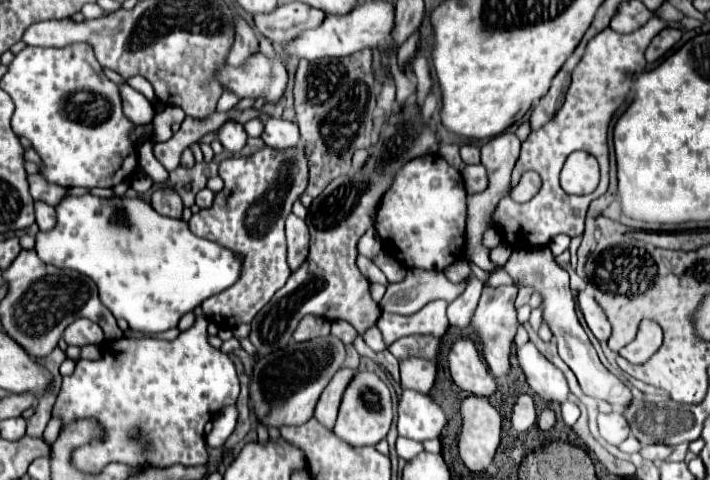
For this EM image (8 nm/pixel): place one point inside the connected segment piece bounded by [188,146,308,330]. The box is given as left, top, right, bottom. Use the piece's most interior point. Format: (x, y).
(248, 214)

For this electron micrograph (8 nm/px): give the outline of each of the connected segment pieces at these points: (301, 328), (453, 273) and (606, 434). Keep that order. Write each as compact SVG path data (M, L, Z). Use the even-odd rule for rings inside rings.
M308 315L298 324L298 328L294 332L294 340L304 342L310 338L320 338L320 336L328 336L328 334L330 334L330 322L326 322L322 317Z
M458 260L450 268L446 268L444 274L452 284L458 284L458 282L464 282L470 276L470 268L468 268L468 264L464 260Z
M620 412L598 414L598 428L600 428L600 436L614 446L618 446L630 434L630 428Z

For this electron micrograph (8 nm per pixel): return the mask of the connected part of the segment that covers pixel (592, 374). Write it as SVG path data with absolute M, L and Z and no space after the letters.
M548 246L544 248L532 248L532 250L514 250L510 260L502 266L510 278L514 280L516 286L530 286L534 292L538 292L542 296L542 314L544 314L544 322L550 326L556 344L558 344L558 354L560 358L570 366L570 370L576 374L580 388L584 390L584 394L598 398L598 400L606 400L610 404L614 404L618 410L622 410L624 406L630 404L632 394L626 388L624 382L620 382L608 368L604 368L604 364L600 362L592 342L588 340L588 334L584 332L584 328L580 326L578 318L576 318L576 302L574 296L570 292L568 286L568 272L556 262L556 258L552 256L552 252L548 250Z

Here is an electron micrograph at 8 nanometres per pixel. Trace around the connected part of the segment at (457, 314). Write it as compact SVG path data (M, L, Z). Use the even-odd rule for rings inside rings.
M472 274L466 280L464 292L456 300L452 300L448 304L448 320L450 320L450 326L466 328L470 324L470 316L472 316L476 304L478 304L480 292L482 292L482 282Z

